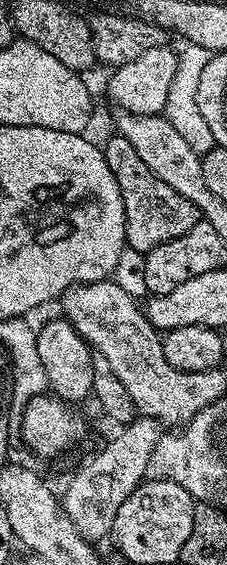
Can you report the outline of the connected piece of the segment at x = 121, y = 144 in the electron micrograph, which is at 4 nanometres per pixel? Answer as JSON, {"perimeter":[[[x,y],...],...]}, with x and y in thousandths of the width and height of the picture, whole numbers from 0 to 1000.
{"perimeter":[[[498,237],[467,255],[454,255],[454,267],[471,280],[471,294],[489,294],[489,308],[507,308],[507,322],[524,322],[524,343],[542,343],[542,379],[551,381],[551,428],[564,437],[648,448],[683,442],[718,428],[753,428],[841,400],[859,400],[890,389],[885,373],[841,359],[806,343],[753,336],[718,315],[683,315],[665,301],[595,273],[577,251],[529,237]]]}

